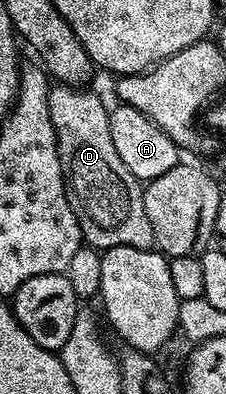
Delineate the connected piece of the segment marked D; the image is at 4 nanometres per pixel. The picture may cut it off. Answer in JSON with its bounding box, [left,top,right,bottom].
[49,82,155,250]

